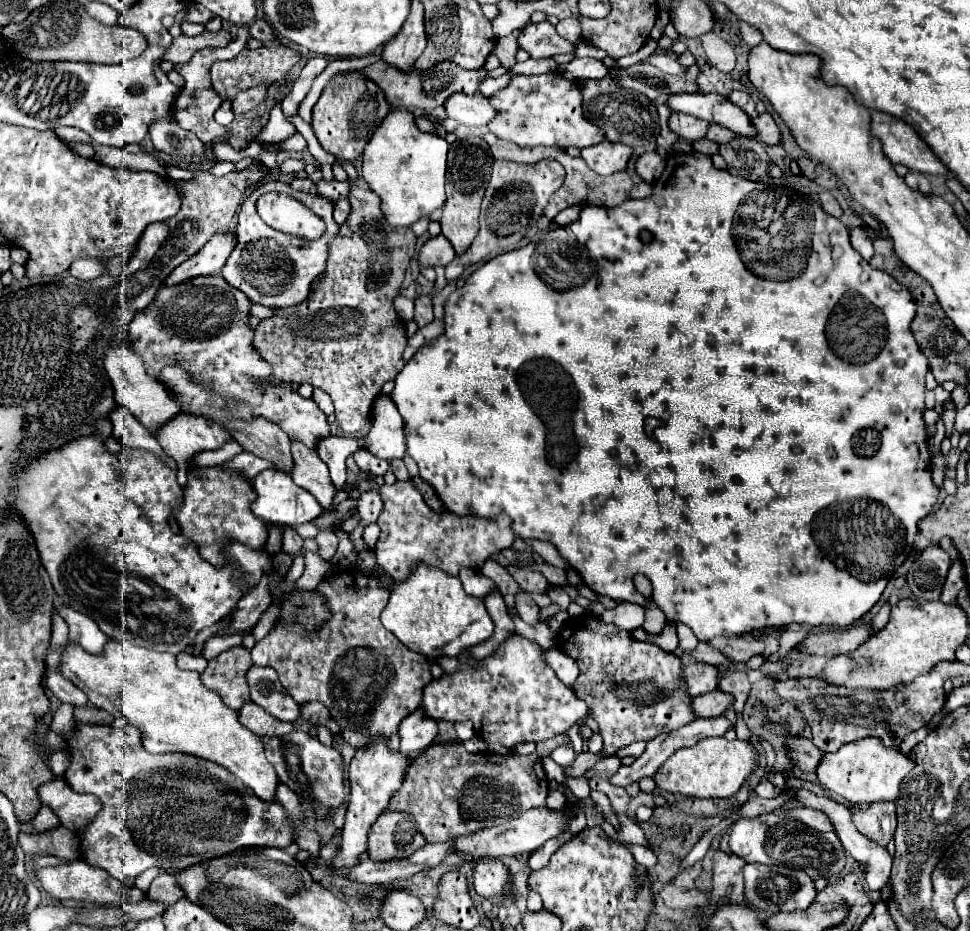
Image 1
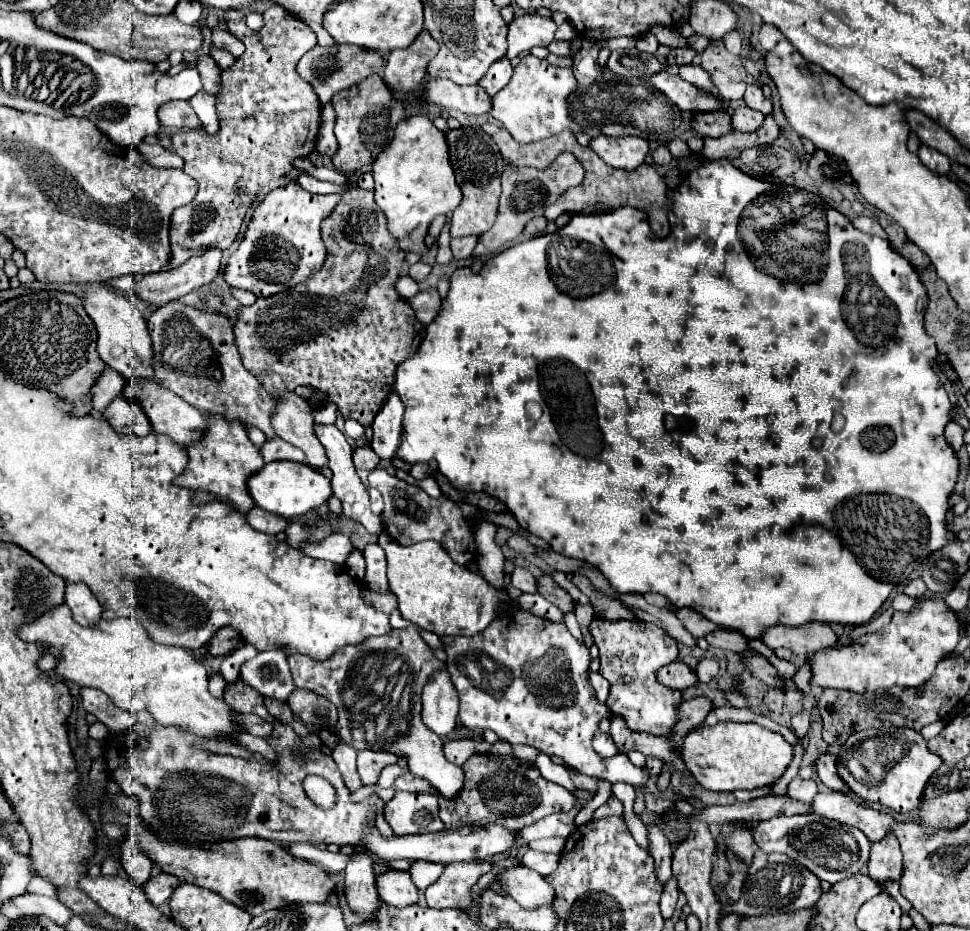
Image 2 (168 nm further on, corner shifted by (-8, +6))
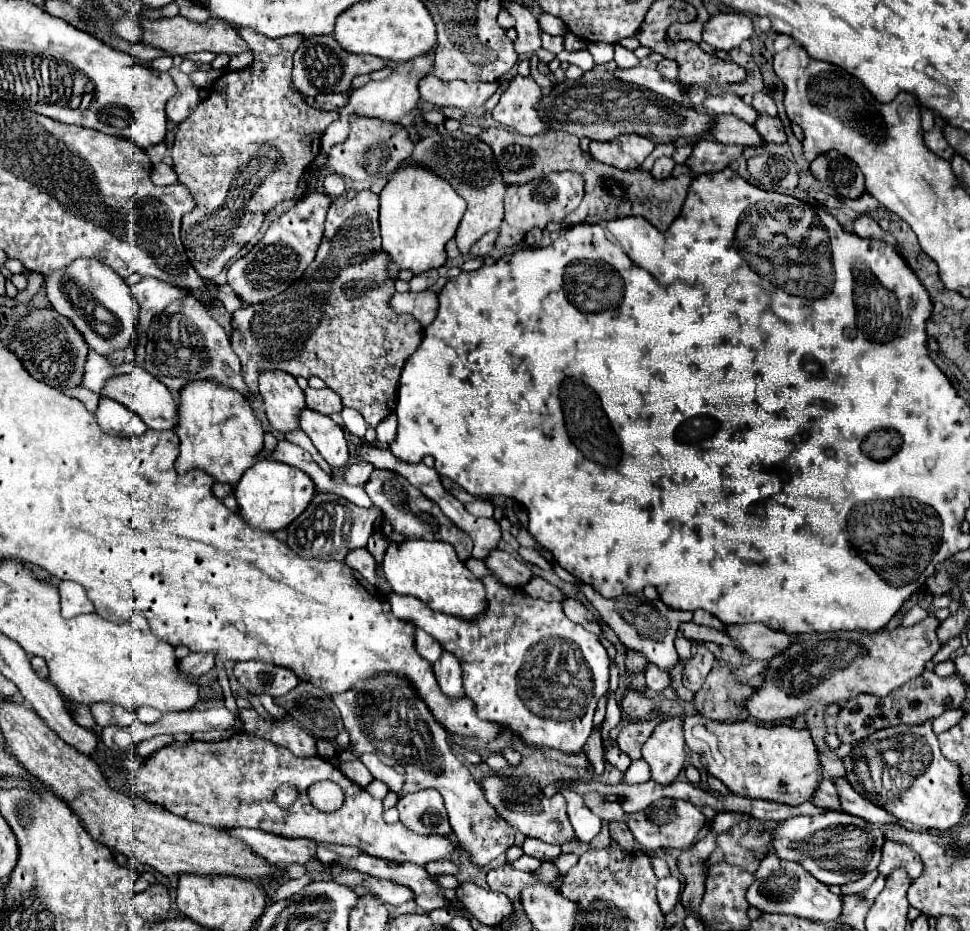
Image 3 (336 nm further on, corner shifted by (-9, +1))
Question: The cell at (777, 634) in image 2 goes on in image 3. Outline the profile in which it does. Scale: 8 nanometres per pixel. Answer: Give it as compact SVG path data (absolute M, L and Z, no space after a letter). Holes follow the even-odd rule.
M749 624L749 626L727 626L725 634L739 642L741 652L749 654L755 660L769 660L773 654L779 654L785 646L791 644L789 634L781 634L769 630L763 624Z

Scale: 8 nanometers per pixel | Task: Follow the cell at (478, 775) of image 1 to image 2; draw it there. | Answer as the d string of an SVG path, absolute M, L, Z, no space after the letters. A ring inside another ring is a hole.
M466 761L464 763L464 787L460 789L460 793L450 801L444 799L432 785L428 779L422 779L414 773L404 773L396 779L394 787L400 791L408 791L408 793L430 793L438 797L440 803L440 819L444 821L446 829L452 827L460 827L460 825L476 825L476 823L488 823L488 821L504 821L506 817L530 817L530 823L536 823L538 819L552 815L552 813L560 813L564 809L570 809L570 791L566 791L560 785L554 785L550 781L546 781L540 771L532 765L532 767L524 767L524 771L516 771L512 775L508 775L512 785L488 785L488 777L486 779L478 779L478 761Z

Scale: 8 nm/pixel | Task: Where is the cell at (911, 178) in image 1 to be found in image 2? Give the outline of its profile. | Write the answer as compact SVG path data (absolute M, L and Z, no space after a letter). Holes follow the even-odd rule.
M922 145L918 151L918 157L920 157L922 165L928 167L930 171L934 171L938 175L948 175L950 161L948 161L948 157L942 157L942 153L936 153L932 149L924 149L924 145Z

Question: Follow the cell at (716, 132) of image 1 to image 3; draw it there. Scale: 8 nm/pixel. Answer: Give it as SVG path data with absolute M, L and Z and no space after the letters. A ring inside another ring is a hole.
M761 114L757 124L755 124L755 128L767 142L777 142L777 144L787 142L787 134L785 134L783 122L779 118L771 118L771 116Z

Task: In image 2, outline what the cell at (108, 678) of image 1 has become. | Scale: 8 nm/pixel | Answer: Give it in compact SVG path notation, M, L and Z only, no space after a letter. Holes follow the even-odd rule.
M60 605L52 613L46 613L40 621L24 625L20 635L24 641L40 641L48 645L48 651L52 651L56 657L60 649L56 673L78 683L80 687L100 689L120 709L132 715L148 711L158 725L172 725L180 731L204 737L208 741L198 739L196 747L208 753L252 759L254 753L238 741L244 729L234 725L236 711L224 699L216 699L208 691L208 671L204 663L186 649L154 643L138 621L102 619L96 623L96 629L88 629L72 619L72 613L66 605Z

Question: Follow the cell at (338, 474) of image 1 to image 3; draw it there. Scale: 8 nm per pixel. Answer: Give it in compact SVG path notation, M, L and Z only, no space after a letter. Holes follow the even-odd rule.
M301 408L299 426L311 438L319 454L329 462L329 466L347 466L349 450L343 436L343 428L339 424L335 424L329 416L317 410Z

